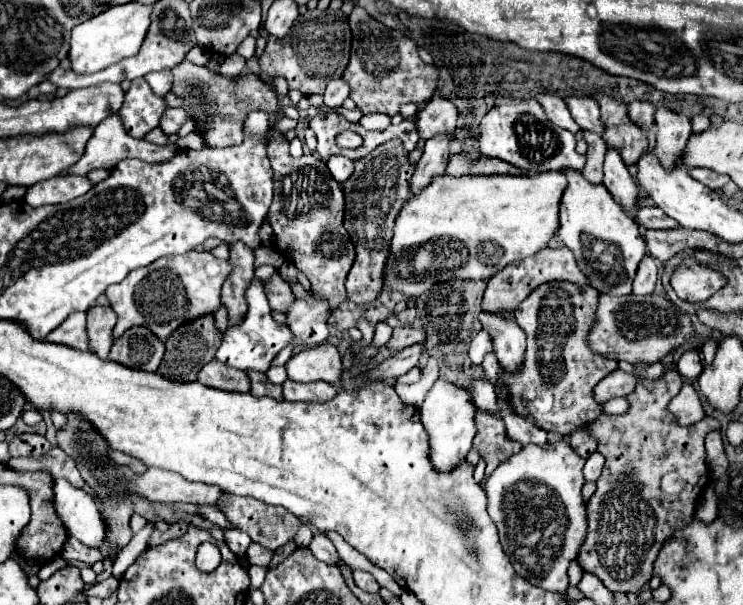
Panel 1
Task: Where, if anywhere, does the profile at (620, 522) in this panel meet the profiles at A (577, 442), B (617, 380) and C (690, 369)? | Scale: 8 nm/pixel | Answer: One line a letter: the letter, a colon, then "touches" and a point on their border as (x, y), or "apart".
A: touches (593, 438)
B: touches (633, 389)
C: touches (678, 371)

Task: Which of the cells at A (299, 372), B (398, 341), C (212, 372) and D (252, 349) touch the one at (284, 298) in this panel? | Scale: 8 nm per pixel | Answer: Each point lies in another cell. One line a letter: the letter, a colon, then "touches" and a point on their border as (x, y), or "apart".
A: apart
B: apart
C: apart
D: touches (266, 296)

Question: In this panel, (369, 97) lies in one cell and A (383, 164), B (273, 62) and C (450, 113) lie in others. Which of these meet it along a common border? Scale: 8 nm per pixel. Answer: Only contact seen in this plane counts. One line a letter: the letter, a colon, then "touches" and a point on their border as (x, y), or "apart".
A: apart
B: touches (350, 45)
C: touches (431, 95)

